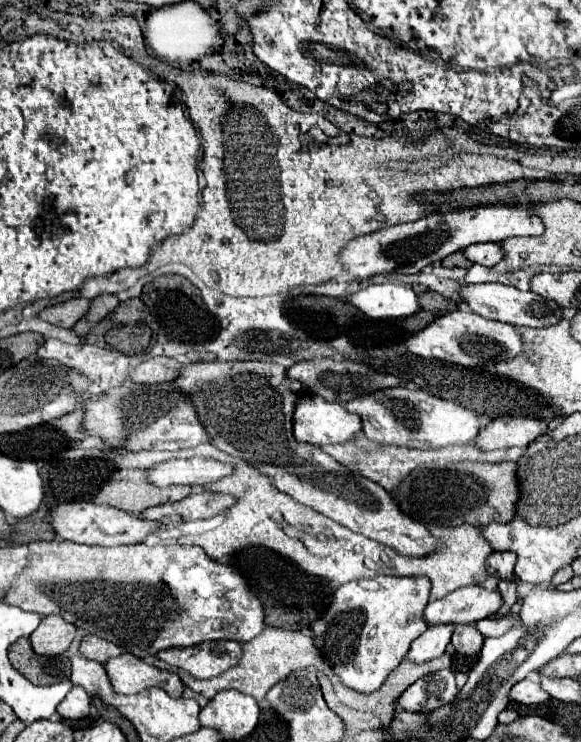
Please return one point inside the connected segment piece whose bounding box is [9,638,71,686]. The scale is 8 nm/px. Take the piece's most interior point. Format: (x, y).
(39, 670)

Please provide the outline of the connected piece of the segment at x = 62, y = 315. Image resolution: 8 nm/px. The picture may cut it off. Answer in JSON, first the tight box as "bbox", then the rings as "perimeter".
{"bbox":[39,298,89,328],"perimeter":[[[71,298],[67,302],[47,306],[39,312],[39,318],[51,324],[57,324],[61,328],[73,328],[73,324],[85,314],[85,308],[89,308],[89,300],[85,298]]]}

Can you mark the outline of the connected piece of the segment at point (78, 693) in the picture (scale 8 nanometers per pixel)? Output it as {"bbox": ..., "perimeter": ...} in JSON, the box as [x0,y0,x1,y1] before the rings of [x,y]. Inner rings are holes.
{"bbox":[57,686,91,720],"perimeter":[[[75,686],[65,698],[63,702],[57,706],[57,712],[61,718],[69,718],[69,720],[79,720],[89,716],[89,708],[91,708],[91,698],[85,692],[85,688]]]}

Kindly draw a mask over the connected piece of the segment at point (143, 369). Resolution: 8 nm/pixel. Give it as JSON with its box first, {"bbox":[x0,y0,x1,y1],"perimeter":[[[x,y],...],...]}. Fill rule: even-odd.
{"bbox":[129,356,181,384],"perimeter":[[[157,356],[141,362],[137,368],[129,372],[129,380],[137,384],[161,384],[161,382],[171,382],[177,378],[181,364],[173,358]]]}

